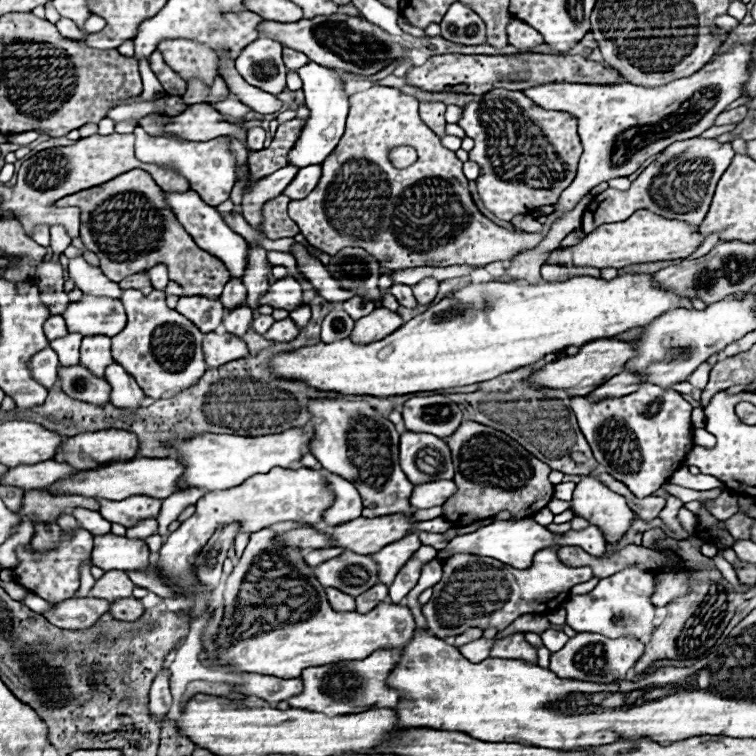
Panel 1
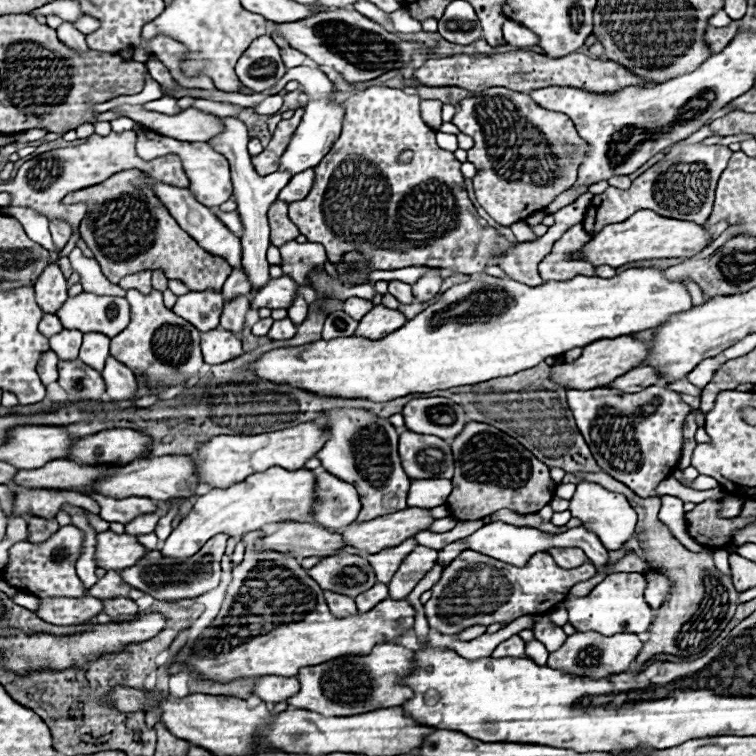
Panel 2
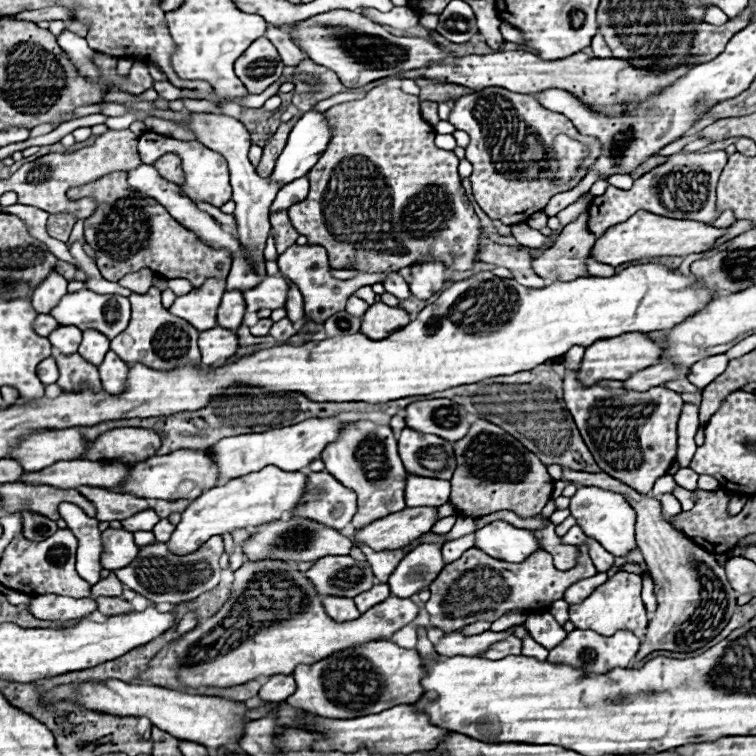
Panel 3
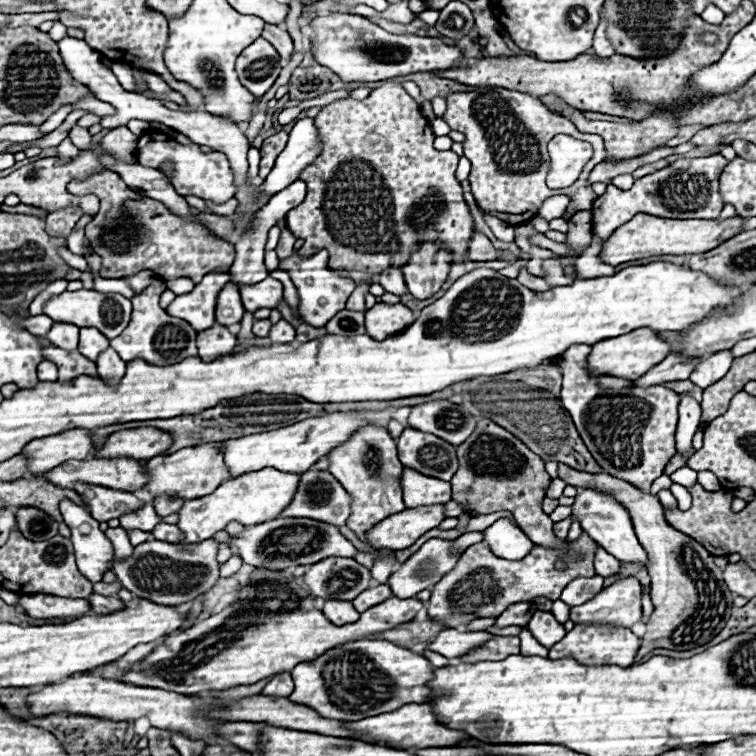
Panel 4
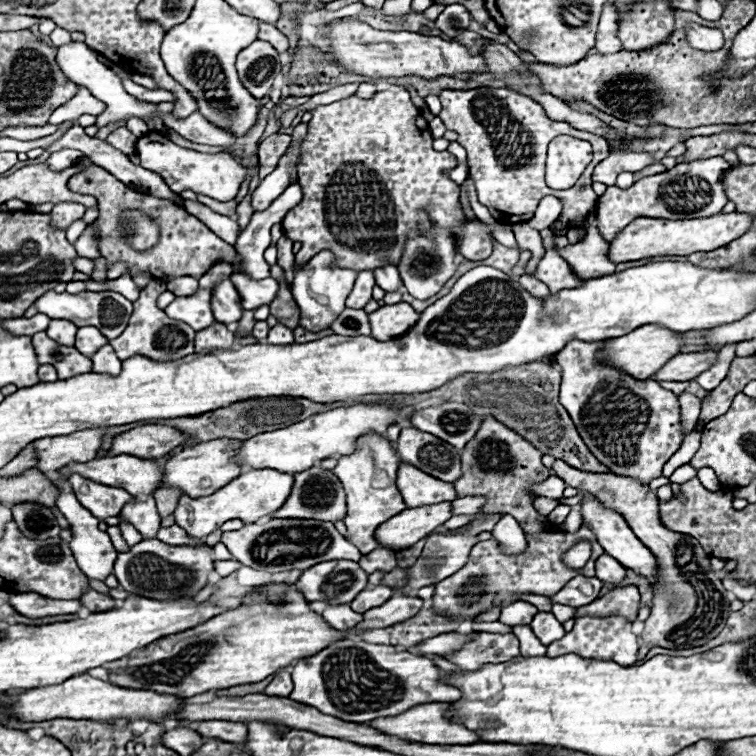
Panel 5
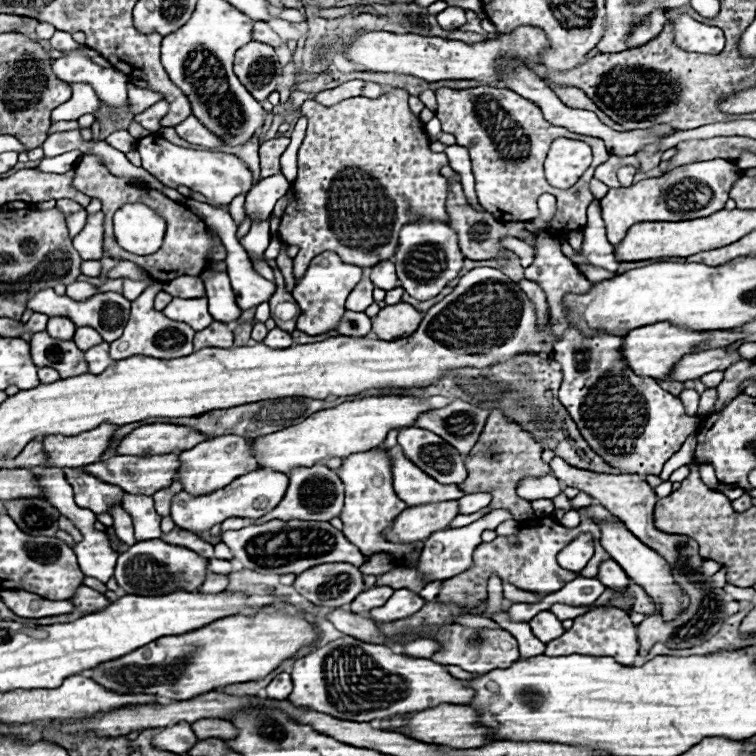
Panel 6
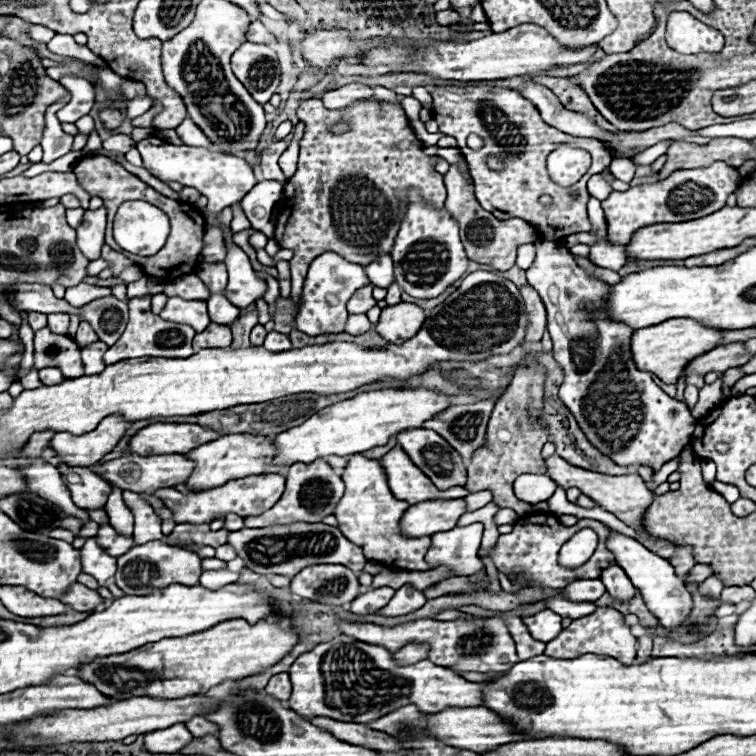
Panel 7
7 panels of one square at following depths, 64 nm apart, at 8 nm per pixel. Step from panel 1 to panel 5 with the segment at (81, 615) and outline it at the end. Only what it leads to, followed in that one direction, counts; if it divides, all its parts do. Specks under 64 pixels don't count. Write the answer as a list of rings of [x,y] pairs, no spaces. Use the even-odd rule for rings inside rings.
[[[12,592],[10,606],[26,616],[26,618],[44,618],[44,616],[58,616],[58,614],[76,614],[80,610],[78,600],[52,600],[46,596],[30,594],[30,592]]]

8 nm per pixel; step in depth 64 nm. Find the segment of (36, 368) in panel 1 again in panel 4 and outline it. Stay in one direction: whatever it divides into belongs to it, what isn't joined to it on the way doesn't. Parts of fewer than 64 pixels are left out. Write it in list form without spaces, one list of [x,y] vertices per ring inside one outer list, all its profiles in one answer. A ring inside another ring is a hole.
[[[46,360],[38,364],[38,378],[40,378],[42,382],[56,380],[56,376],[58,376],[58,368],[56,368],[56,364],[50,364],[50,362],[46,362]]]

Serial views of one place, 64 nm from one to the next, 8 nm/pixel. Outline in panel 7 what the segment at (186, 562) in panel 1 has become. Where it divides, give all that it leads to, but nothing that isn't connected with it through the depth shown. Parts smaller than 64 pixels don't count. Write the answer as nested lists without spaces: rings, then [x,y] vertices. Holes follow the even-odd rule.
[[[260,474],[260,476],[246,476],[246,478],[238,478],[238,480],[228,480],[226,484],[212,488],[212,490],[202,490],[198,494],[180,494],[174,488],[160,488],[158,492],[154,492],[154,496],[158,496],[166,508],[174,510],[174,520],[178,524],[188,522],[188,524],[210,524],[216,516],[220,514],[238,514],[238,516],[256,516],[262,514],[264,510],[272,508],[282,492],[284,492],[284,476],[280,474]]]

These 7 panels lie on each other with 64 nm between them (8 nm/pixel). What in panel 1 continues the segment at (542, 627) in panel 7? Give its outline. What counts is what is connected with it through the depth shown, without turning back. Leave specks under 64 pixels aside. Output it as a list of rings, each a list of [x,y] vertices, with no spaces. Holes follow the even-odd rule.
[[[548,628],[540,634],[544,646],[550,650],[550,652],[558,652],[558,648],[562,648],[568,640],[568,636],[562,632],[562,630],[554,630],[554,628]]]

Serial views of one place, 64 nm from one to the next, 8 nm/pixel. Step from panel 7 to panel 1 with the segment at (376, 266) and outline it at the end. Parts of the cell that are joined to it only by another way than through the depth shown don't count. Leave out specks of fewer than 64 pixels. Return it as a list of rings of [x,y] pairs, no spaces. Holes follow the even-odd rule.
[[[392,284],[390,286],[390,294],[396,296],[396,300],[406,306],[406,308],[414,308],[416,306],[416,298],[412,294],[412,288],[406,284]]]

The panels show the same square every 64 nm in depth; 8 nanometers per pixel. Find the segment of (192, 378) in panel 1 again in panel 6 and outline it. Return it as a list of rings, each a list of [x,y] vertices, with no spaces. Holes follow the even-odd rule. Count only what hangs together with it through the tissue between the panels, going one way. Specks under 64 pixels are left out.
[[[154,282],[150,288],[146,288],[136,300],[132,300],[132,312],[130,320],[124,328],[124,334],[110,344],[110,358],[112,360],[124,360],[130,356],[152,356],[152,358],[180,358],[192,354],[192,338],[194,330],[188,324],[178,324],[174,320],[166,320],[162,312],[154,310],[154,296],[162,292],[162,284]]]

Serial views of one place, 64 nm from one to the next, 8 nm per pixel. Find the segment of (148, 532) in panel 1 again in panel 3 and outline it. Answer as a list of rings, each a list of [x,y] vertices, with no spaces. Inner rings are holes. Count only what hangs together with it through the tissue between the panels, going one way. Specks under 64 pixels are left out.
[[[148,508],[146,512],[136,512],[134,516],[122,520],[122,528],[128,530],[128,532],[136,532],[136,530],[152,530],[154,524],[158,522],[160,518],[156,516],[156,512],[152,508]]]

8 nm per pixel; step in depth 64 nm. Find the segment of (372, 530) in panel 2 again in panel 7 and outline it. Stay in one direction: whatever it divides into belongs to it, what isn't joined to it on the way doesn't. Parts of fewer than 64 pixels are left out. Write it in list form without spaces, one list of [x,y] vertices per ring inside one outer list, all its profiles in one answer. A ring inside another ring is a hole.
[[[464,498],[424,500],[410,506],[404,512],[400,520],[400,530],[404,536],[410,536],[410,538],[432,536],[434,532],[444,532],[454,528],[462,514],[466,514]]]

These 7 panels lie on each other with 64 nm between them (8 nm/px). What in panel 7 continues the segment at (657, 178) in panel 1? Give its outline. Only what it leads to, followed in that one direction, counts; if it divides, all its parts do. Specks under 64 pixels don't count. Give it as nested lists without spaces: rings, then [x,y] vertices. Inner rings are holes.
[[[712,164],[708,168],[692,168],[692,170],[678,170],[672,176],[668,176],[662,182],[634,186],[626,192],[612,192],[604,202],[604,214],[608,222],[608,238],[614,244],[628,244],[630,236],[638,228],[644,228],[646,224],[664,224],[670,220],[696,220],[698,216],[708,216],[710,212],[716,212],[718,208],[726,206],[726,198],[738,188],[734,174],[720,172],[718,164]]]

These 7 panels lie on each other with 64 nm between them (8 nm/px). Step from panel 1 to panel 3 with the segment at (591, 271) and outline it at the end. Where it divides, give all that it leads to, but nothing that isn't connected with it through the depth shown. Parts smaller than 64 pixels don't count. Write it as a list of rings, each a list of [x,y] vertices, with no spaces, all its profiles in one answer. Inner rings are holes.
[[[582,212],[578,220],[570,222],[556,244],[544,252],[538,252],[532,260],[532,268],[546,280],[574,280],[574,276],[588,276],[584,258],[594,246],[596,236],[586,228],[588,212]]]

